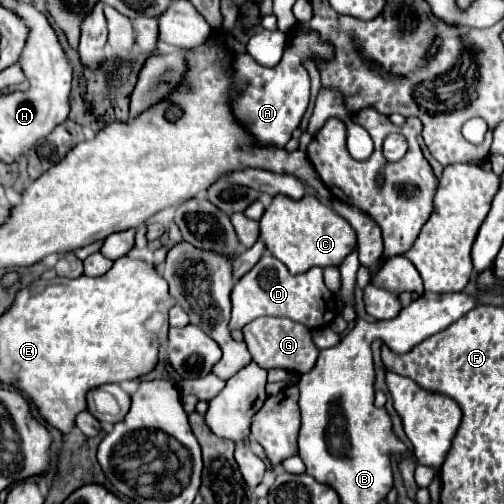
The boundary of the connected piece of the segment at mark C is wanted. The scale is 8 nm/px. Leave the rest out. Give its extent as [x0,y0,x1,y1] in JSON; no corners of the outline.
[259,194,355,274]

